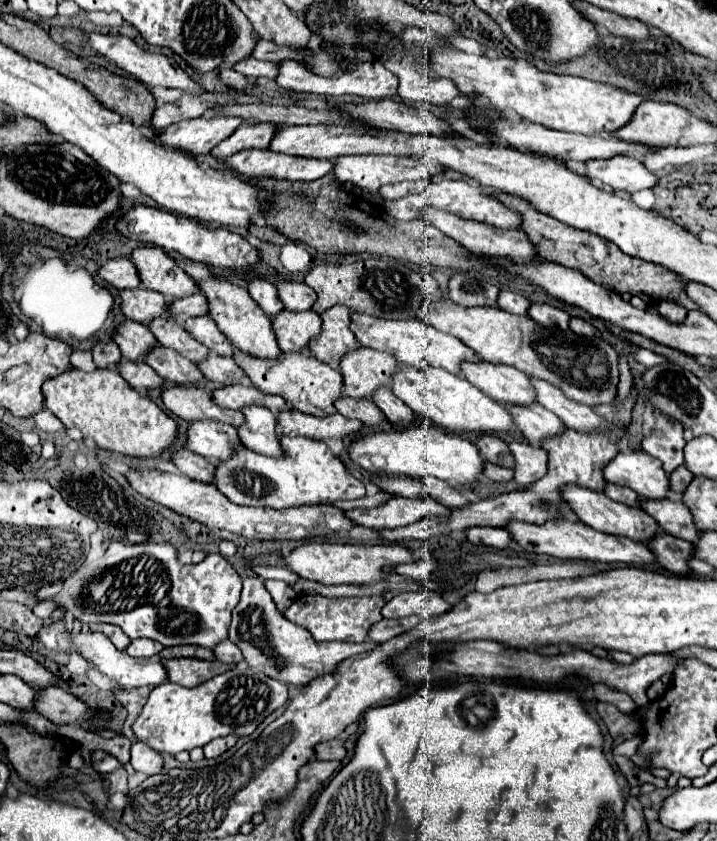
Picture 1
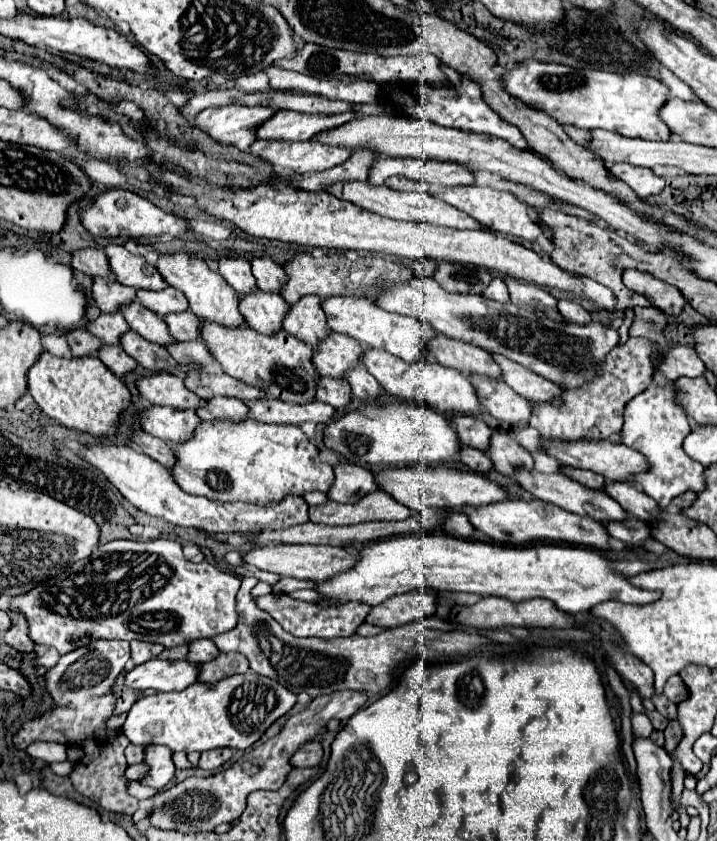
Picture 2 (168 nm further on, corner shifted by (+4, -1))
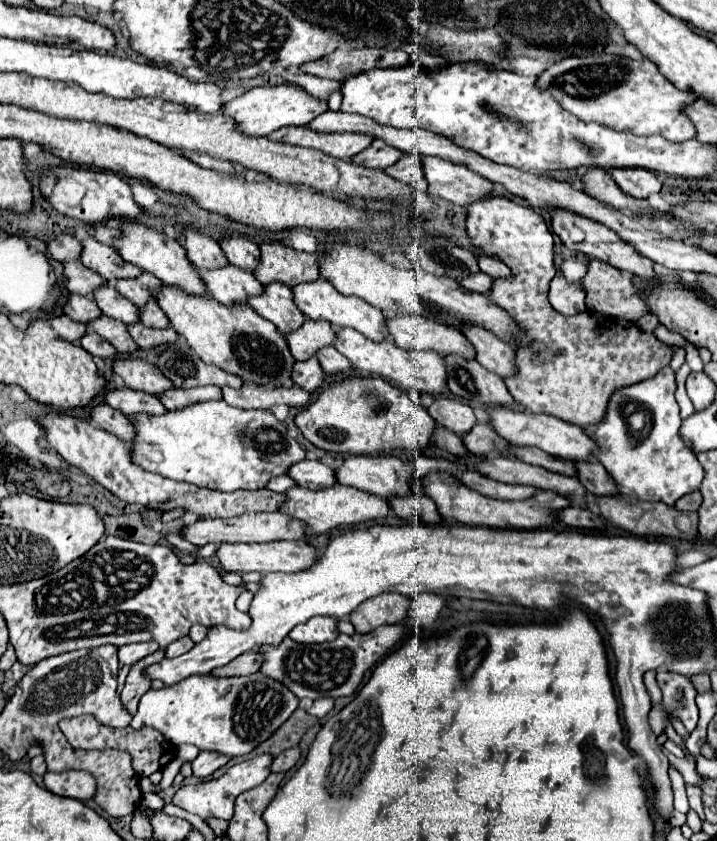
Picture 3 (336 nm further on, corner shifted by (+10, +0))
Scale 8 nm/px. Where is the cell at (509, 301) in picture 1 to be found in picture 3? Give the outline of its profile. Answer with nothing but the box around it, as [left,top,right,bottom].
[461,272,493,294]

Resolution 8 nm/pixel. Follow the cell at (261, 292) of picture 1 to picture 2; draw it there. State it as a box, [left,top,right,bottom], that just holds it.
[217,257,257,293]

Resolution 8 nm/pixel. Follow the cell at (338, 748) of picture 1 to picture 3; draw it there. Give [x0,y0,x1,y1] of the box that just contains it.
[271,748,299,772]

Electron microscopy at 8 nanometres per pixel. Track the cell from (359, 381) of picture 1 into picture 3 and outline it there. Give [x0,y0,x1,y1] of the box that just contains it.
[285,320,335,360]

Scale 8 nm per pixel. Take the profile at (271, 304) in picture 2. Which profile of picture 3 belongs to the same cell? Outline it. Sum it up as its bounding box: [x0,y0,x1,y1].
[201,266,263,306]

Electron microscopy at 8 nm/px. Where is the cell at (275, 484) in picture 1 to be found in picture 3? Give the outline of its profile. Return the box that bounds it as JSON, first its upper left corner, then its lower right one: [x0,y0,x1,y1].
[133,400,305,492]

